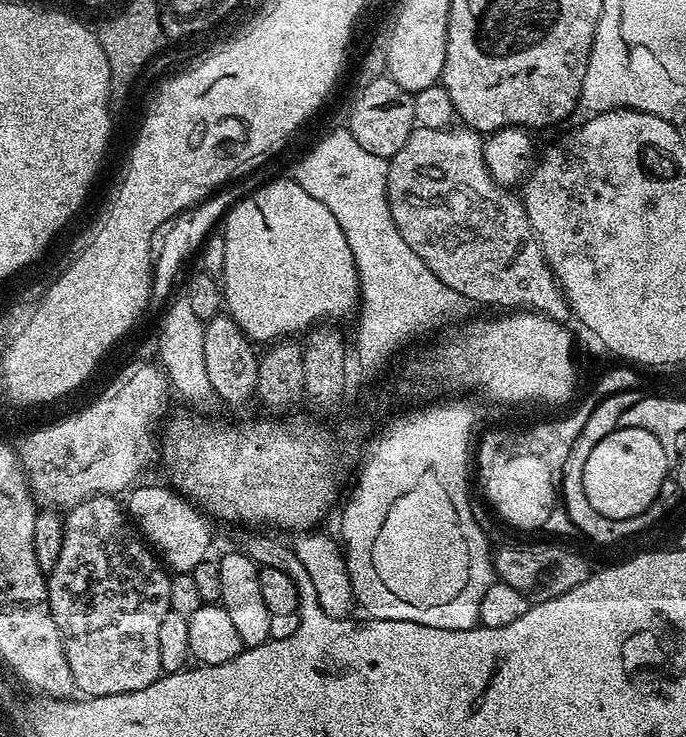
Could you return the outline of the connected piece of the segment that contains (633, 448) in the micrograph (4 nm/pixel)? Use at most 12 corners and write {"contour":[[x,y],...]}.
{"contour":[[616,427],[586,459],[608,519],[654,504],[670,463],[653,433]]}

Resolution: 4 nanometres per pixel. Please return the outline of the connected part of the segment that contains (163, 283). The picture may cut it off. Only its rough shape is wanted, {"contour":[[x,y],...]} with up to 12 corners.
{"contour":[[250,174],[165,229],[153,263],[149,315],[161,313],[182,264],[233,204],[259,189]]}

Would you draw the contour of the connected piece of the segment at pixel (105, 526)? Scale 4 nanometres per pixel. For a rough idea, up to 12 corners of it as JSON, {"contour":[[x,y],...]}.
{"contour":[[112,494],[46,576],[76,692],[163,675],[171,575]]}

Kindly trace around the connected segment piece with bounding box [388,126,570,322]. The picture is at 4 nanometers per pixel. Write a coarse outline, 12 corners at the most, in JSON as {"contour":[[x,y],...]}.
{"contour":[[417,126],[388,160],[398,234],[473,305],[567,321],[481,133]]}

